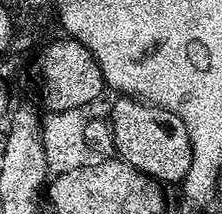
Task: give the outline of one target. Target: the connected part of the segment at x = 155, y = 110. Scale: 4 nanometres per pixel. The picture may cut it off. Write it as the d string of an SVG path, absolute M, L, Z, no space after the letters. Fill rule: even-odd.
M118 98L113 101L108 123L114 136L113 151L136 170L166 186L189 177L192 142L184 122L167 108L137 98Z

